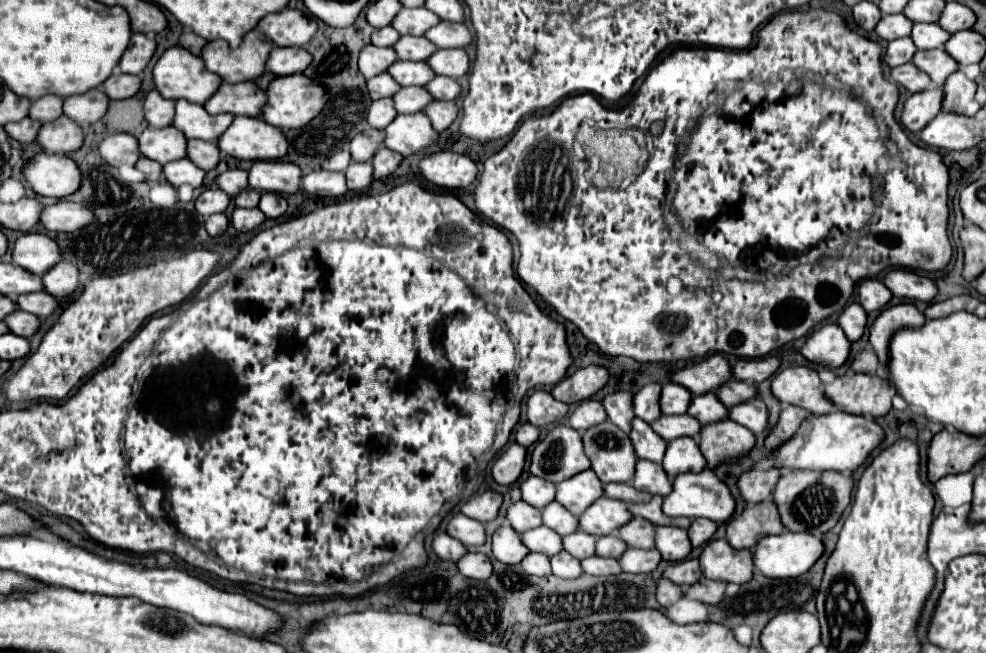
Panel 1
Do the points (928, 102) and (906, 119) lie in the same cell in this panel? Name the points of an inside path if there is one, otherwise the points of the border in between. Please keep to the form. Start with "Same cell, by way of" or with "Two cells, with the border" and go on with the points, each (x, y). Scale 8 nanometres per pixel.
Same cell, by way of (921, 110)

